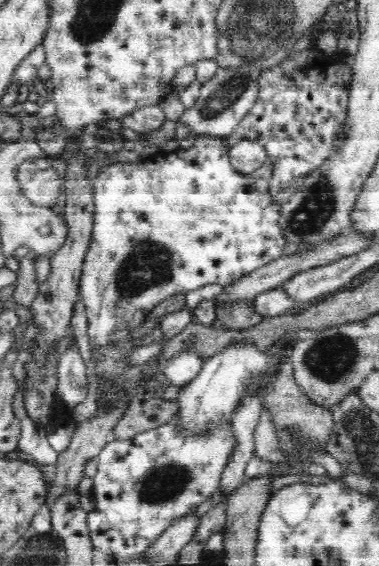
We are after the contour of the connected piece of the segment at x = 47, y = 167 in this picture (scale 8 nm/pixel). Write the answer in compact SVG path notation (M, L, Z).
M50 157L28 158L19 166L18 180L35 204L52 207L59 196L61 179L51 167Z

